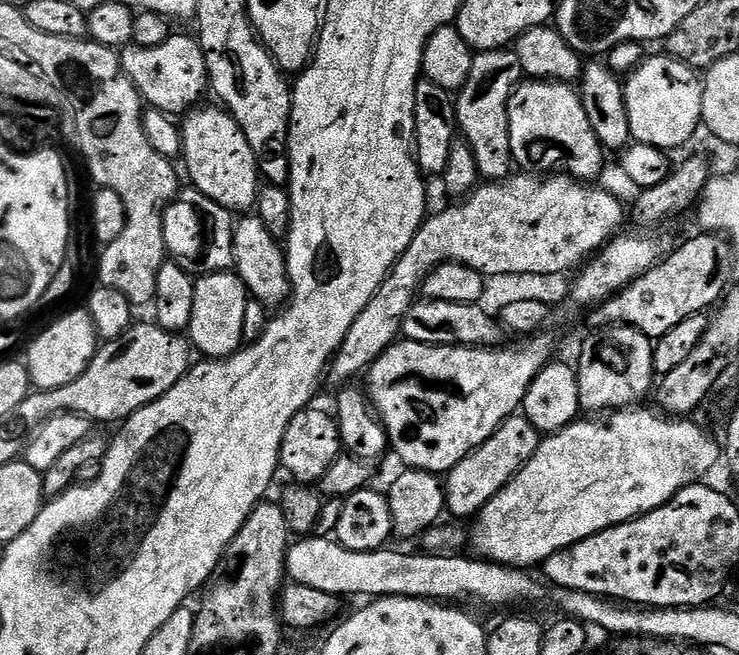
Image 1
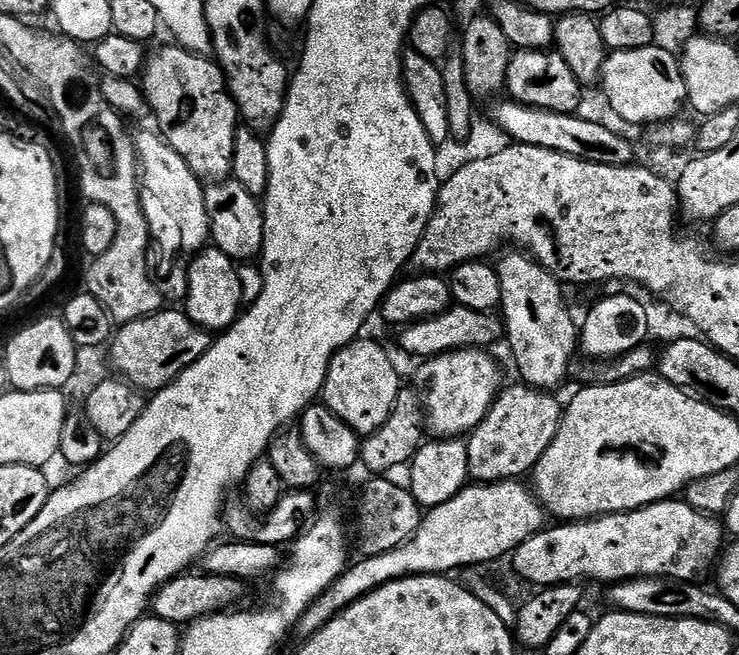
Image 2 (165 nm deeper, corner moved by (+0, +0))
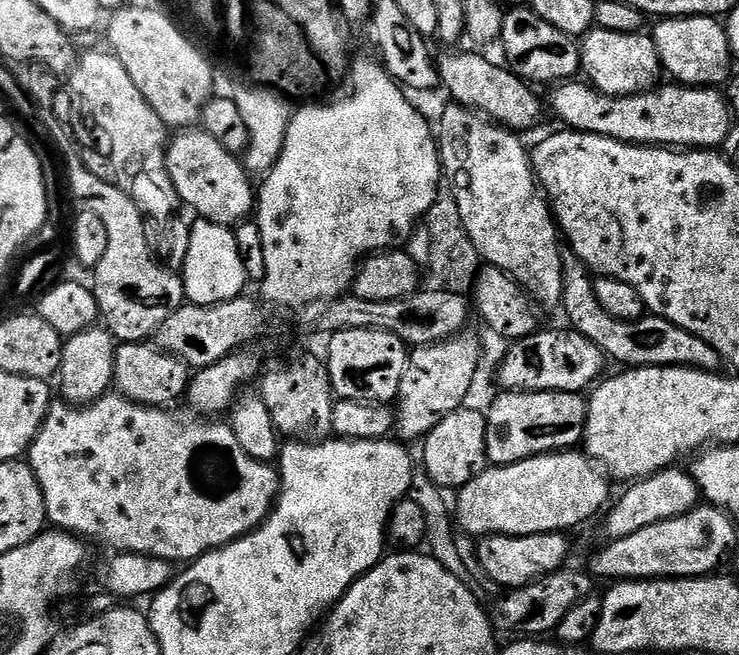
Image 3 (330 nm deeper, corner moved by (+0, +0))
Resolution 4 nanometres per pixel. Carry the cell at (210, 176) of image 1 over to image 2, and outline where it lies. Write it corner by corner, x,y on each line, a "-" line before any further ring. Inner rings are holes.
171,46
147,57
142,69
142,87
144,97
148,99
151,115
156,116
159,131
175,152
182,154
186,166
194,170
194,174
202,182
219,182
232,175
232,159
234,158
234,138
238,127
238,109
236,101
226,91
224,73
220,71
215,59
206,56
195,56
185,48

